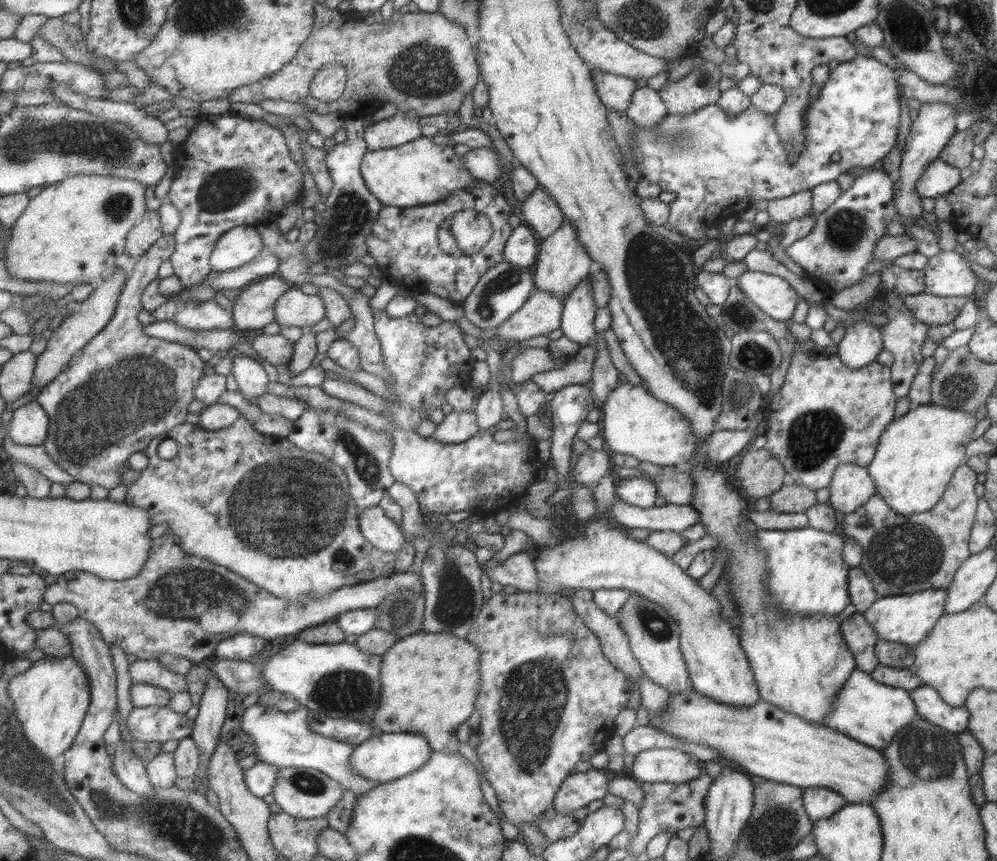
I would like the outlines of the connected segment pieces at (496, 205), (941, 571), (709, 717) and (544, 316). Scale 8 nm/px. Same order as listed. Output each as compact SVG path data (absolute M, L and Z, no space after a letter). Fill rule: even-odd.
M474 179L467 188L455 190L441 200L414 207L381 205L377 214L374 223L370 224L370 233L365 237L365 246L368 255L374 260L374 266L380 271L381 279L394 280L399 288L404 288L410 295L429 292L451 302L461 302L488 268L504 260L504 244L512 231L507 223L512 208L502 193ZM465 209L484 214L489 219L492 233L479 252L453 258L439 250L437 229L444 218Z
M966 464L959 465L953 471L953 476L949 479L937 504L929 510L913 513L911 516L891 510L877 492L853 512L843 514L843 522L841 522L843 536L860 544L863 555L859 568L869 577L873 590L879 597L921 592L927 588L947 589L951 585L956 570L970 556L968 539L978 501L973 491L973 485L977 482L975 476L976 473Z
M695 689L683 692L670 693L666 705L660 715L648 714L648 724L666 732L680 742L702 744L716 750L721 757L737 764L739 768L747 770L750 775L777 781L781 784L790 784L799 788L825 787L834 790L851 804L871 804L871 800L879 794L886 783L888 764L881 756L879 749L865 746L841 732L835 732L821 723L811 722L790 712L782 711L764 700L757 700L744 707L732 707L728 704L719 704L710 698L700 695Z
M534 288L521 308L494 328L494 338L502 343L514 343L557 330L562 302L563 298Z

